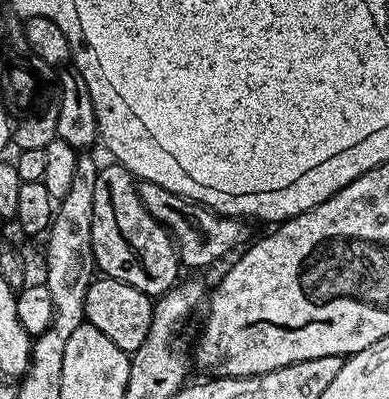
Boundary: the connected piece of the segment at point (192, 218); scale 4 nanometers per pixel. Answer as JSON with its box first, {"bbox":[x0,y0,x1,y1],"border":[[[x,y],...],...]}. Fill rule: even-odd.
{"bbox":[137,181,250,270],"border":[[[138,181],[137,191],[143,200],[143,208],[147,208],[147,212],[151,212],[151,216],[155,216],[155,220],[159,220],[162,228],[172,236],[182,267],[189,269],[190,266],[193,270],[201,270],[220,258],[228,259],[250,241],[250,223],[244,218],[228,218],[226,214],[216,214],[208,206],[184,198],[179,192],[167,192],[167,188],[159,184]]]}

